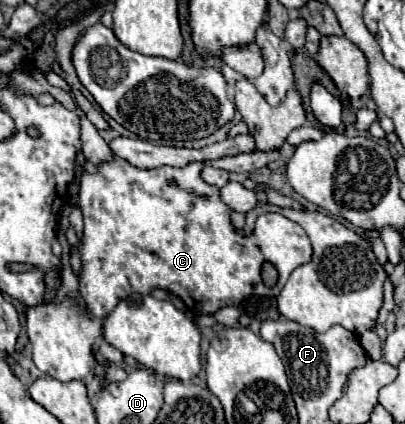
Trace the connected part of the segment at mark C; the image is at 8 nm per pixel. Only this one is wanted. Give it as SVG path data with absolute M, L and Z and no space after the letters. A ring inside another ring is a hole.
M115 156L109 162L99 164L95 174L81 174L79 208L83 212L85 226L77 244L81 256L79 294L95 318L103 320L119 300L133 292L149 294L155 288L163 288L179 296L195 316L215 314L223 306L237 306L247 296L277 296L289 274L311 260L313 248L309 236L299 224L285 216L263 214L257 224L259 232L251 236L237 234L229 220L229 206L221 200L219 190L201 178L201 168L201 162L191 162L183 168L159 166L141 170ZM265 262L271 262L279 272L277 284L271 288L267 288L261 278L261 266Z

